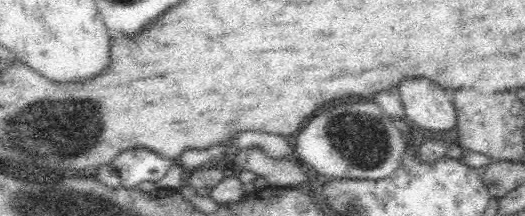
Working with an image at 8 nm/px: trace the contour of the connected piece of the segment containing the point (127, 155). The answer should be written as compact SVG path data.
M141 145L122 151L119 157L100 166L98 175L111 187L135 187L142 181L163 178L175 162Z

